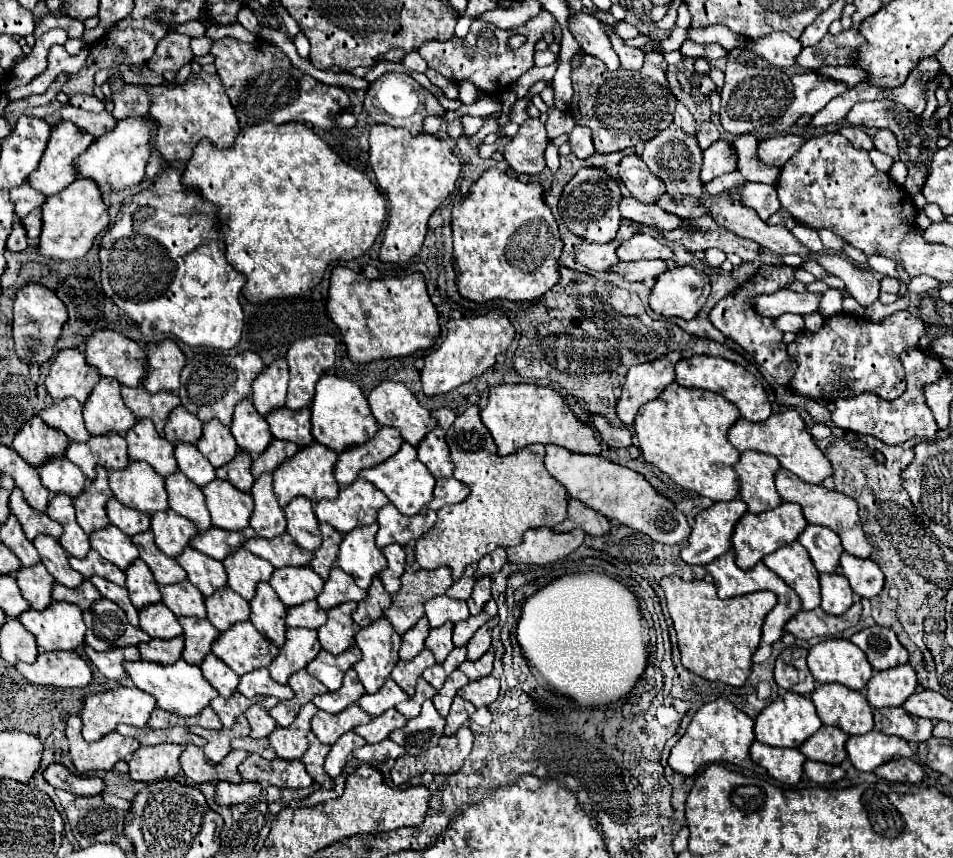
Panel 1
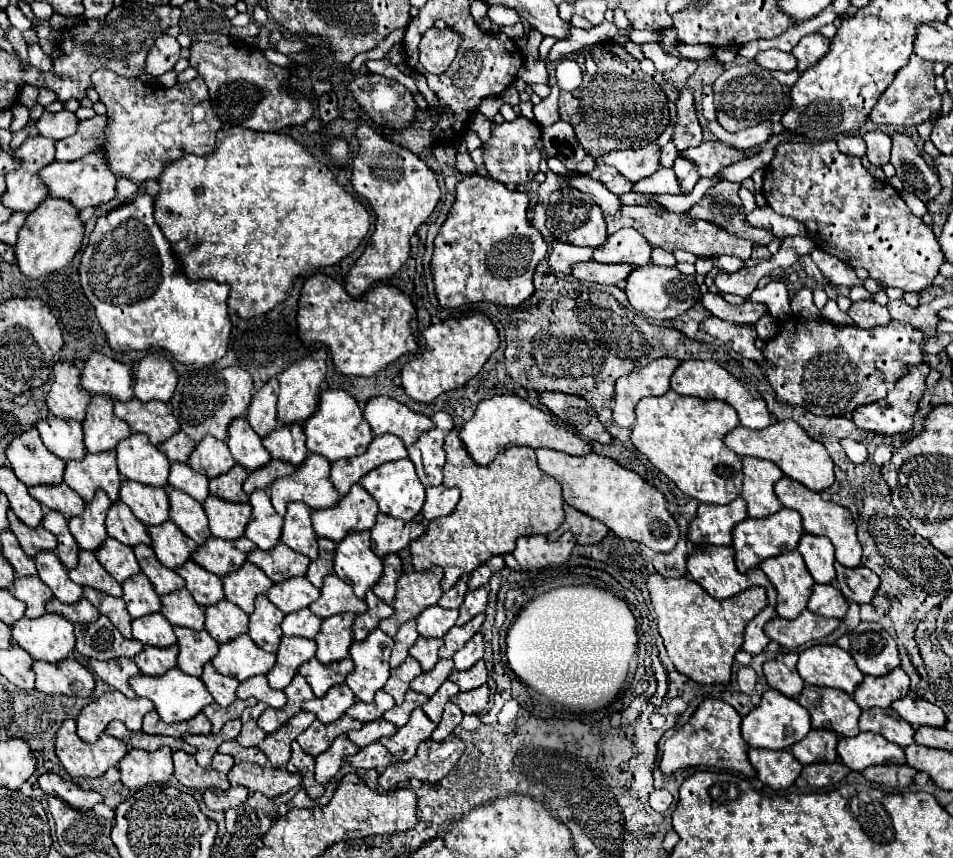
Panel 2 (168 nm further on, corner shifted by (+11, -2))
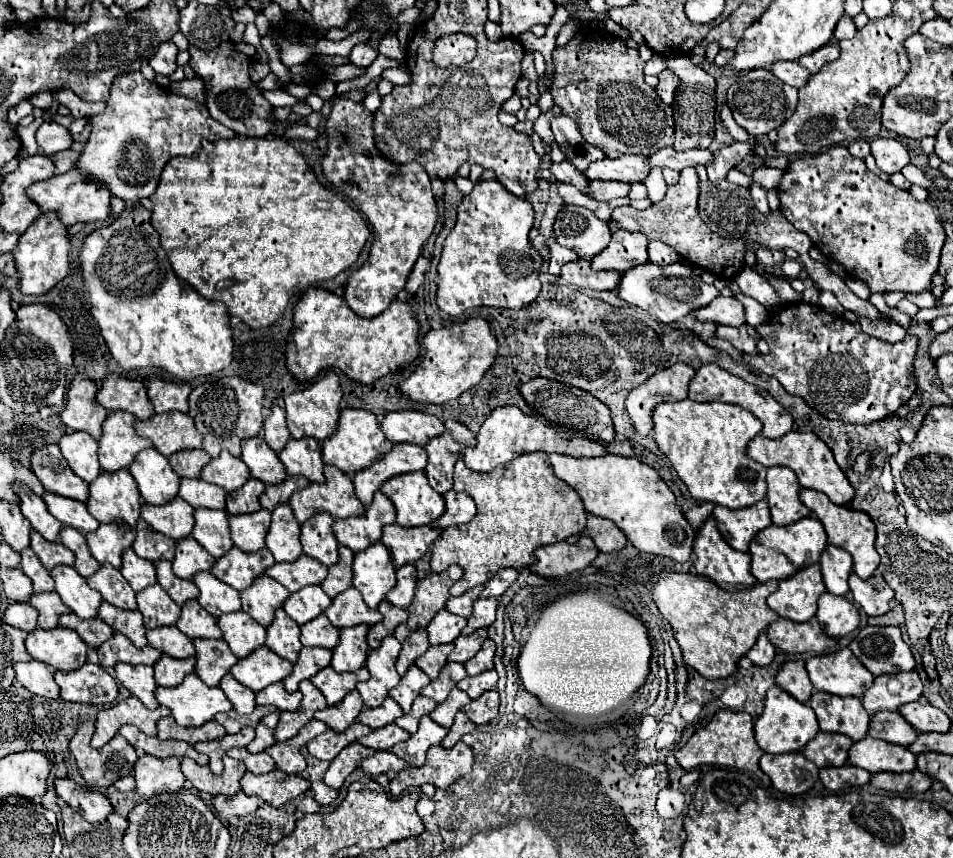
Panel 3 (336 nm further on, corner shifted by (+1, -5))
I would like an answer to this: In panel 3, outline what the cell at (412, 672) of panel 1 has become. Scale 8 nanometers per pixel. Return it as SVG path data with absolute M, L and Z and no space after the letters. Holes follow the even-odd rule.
M413 664L413 666L407 670L407 674L401 678L399 686L395 686L395 688L389 692L389 696L391 696L405 712L409 712L413 700L419 696L419 690L421 690L423 686L427 686L429 682L431 682L429 676L427 676L419 666Z

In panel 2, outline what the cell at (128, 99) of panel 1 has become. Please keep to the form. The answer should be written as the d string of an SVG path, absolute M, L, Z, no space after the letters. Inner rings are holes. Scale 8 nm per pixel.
M95 115L91 119L79 121L75 135L55 143L55 161L75 161L95 151L97 143L101 143L101 131L105 131L105 115Z

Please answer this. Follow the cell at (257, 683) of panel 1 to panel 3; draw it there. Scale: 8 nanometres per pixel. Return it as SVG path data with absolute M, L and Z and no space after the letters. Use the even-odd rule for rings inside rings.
M275 682L267 688L263 688L261 692L257 692L257 704L263 706L275 706L279 708L281 712L283 710L297 710L299 708L299 702L301 702L301 694L299 692L293 692L289 694L281 682Z

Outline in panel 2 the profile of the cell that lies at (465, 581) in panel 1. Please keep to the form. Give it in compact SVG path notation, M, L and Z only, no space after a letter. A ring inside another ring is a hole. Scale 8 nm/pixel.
M463 575L463 577L455 583L453 589L449 589L447 593L441 595L439 605L441 605L443 609L459 609L459 605L463 603L463 597L465 597L465 593L467 593L467 581L469 581L469 575Z

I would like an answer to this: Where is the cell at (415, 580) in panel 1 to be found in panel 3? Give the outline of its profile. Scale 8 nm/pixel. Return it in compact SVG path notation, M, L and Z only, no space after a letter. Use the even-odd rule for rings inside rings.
M449 566L445 572L427 574L423 580L419 580L415 586L415 598L407 608L409 620L399 624L393 636L403 642L413 630L425 628L433 616L445 608L445 602L449 600L449 588L461 578L461 574L463 570L459 570L459 566Z

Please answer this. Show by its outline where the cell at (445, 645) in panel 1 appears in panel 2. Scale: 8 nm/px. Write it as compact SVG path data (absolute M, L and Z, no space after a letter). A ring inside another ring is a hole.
M419 637L417 643L409 649L409 655L419 661L423 671L431 671L435 667L435 663L439 661L437 651L439 651L441 645L443 645L443 639L423 639L423 637Z

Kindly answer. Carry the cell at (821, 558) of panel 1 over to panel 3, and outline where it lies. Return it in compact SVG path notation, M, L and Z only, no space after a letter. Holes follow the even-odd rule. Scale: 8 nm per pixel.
M829 544L819 558L819 566L821 566L823 578L825 578L827 592L843 596L849 590L847 576L851 574L851 566L853 566L849 552Z

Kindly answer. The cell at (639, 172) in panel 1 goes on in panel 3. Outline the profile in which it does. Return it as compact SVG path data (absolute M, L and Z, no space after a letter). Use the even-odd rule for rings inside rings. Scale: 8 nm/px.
M593 180L589 186L589 196L595 200L613 200L613 198L625 198L629 194L629 184L625 182L599 182Z

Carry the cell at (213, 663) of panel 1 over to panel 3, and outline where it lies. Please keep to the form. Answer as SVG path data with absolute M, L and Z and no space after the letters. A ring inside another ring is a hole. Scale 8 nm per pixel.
M225 674L221 678L219 688L225 692L225 696L233 702L233 708L239 714L249 714L255 708L255 692L245 688L241 682L237 682L231 674Z

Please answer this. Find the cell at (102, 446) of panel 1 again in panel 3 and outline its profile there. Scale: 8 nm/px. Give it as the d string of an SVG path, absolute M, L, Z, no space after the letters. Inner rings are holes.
M117 470L115 474L101 472L99 478L95 478L95 482L91 482L91 486L89 486L87 508L99 522L119 522L119 520L125 520L127 524L135 526L137 520L139 520L139 506L141 506L139 490L137 490L135 480L131 478L129 470Z

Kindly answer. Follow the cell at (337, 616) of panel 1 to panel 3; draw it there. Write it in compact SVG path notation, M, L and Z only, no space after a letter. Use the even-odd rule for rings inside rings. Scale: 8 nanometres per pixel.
M353 626L353 628L343 628L341 636L339 636L339 644L333 650L333 658L331 658L331 668L335 668L337 672L355 672L365 664L367 658L367 636L369 626Z

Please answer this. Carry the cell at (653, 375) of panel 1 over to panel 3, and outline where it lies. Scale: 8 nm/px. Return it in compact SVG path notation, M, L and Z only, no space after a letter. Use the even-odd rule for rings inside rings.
M677 362L667 370L655 372L651 378L647 378L647 382L643 382L643 386L637 386L629 392L625 408L639 434L651 432L651 414L657 404L687 398L687 384L693 374L695 370L691 366Z

